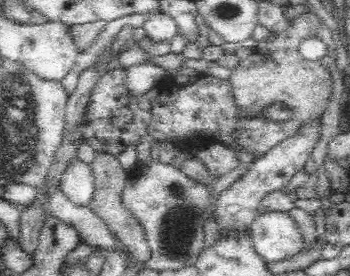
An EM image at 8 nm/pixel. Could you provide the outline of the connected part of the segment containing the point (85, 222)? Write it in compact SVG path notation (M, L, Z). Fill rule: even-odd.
M59 188L54 189L47 200L45 207L49 216L57 216L62 222L73 224L81 233L82 242L97 246L102 252L114 250L120 243L90 207L70 202Z

